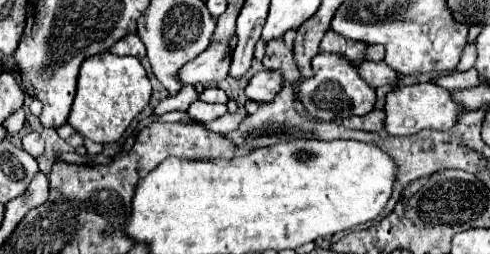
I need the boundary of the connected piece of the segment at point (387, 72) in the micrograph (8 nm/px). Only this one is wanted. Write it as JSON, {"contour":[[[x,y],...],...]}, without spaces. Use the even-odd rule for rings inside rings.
{"contour":[[[362,61],[358,65],[360,69],[360,75],[366,83],[370,83],[372,87],[382,87],[382,85],[392,85],[400,79],[400,75],[390,69],[384,61],[378,61],[378,63],[372,63],[372,61]]]}

